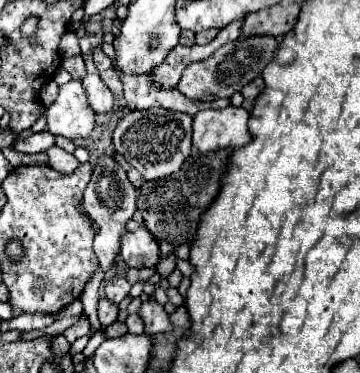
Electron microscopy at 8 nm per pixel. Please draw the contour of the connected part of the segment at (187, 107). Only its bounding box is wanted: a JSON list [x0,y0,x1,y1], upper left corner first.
[117,69,201,115]

